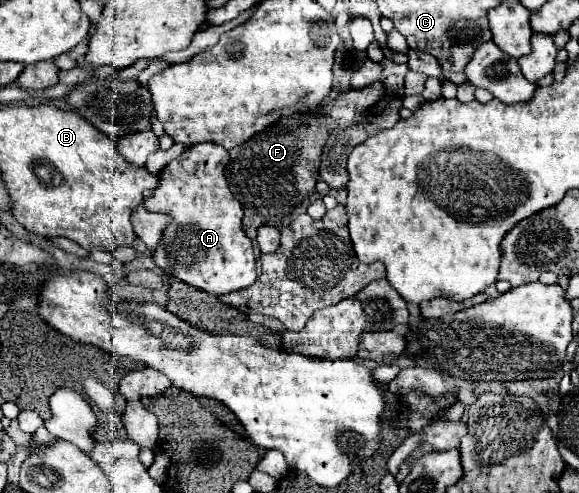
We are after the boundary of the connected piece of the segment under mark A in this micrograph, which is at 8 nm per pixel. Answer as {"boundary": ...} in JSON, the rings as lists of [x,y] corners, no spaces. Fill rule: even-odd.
{"boundary":[[[216,144],[190,146],[160,172],[158,188],[148,200],[144,200],[144,206],[150,212],[166,212],[172,216],[172,224],[168,226],[164,238],[154,250],[154,262],[166,274],[214,296],[236,292],[256,282],[256,266],[254,266],[256,262],[252,254],[252,242],[242,230],[242,206],[228,188],[224,176],[226,164],[228,164],[228,152],[222,146]]]}

